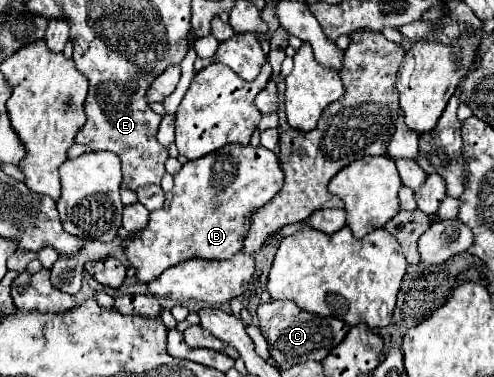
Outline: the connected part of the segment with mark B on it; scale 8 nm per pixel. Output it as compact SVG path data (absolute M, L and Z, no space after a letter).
M225 146L199 160L189 160L175 174L175 186L171 190L169 204L165 204L161 210L151 212L145 230L131 234L125 244L127 260L131 266L137 268L137 278L141 282L151 282L151 280L159 278L167 268L177 266L189 258L201 258L201 260L231 258L243 246L243 238L251 224L251 212L257 206L265 206L279 192L281 184L283 184L283 172L279 168L279 160L271 150L267 150L263 146L259 146L259 148Z

